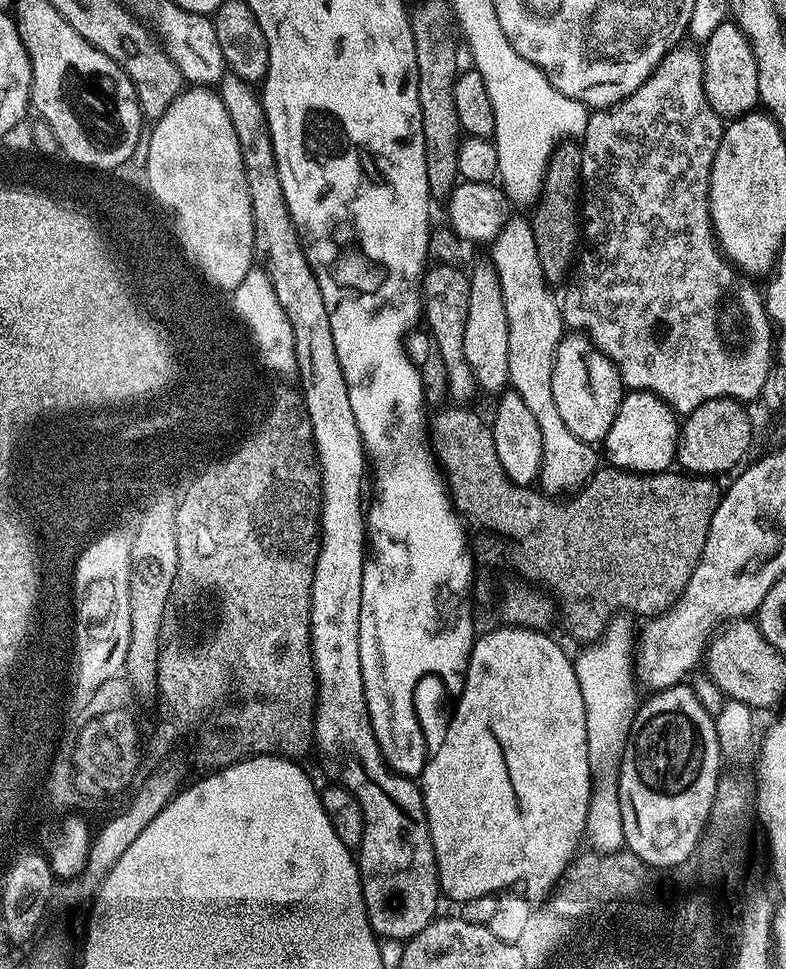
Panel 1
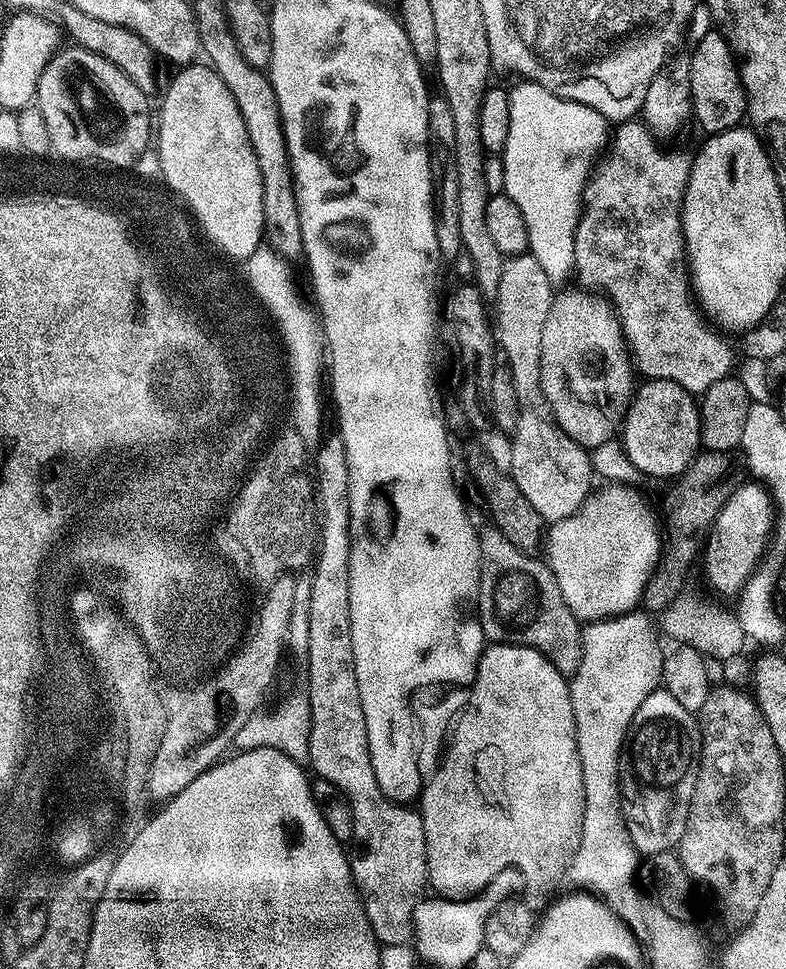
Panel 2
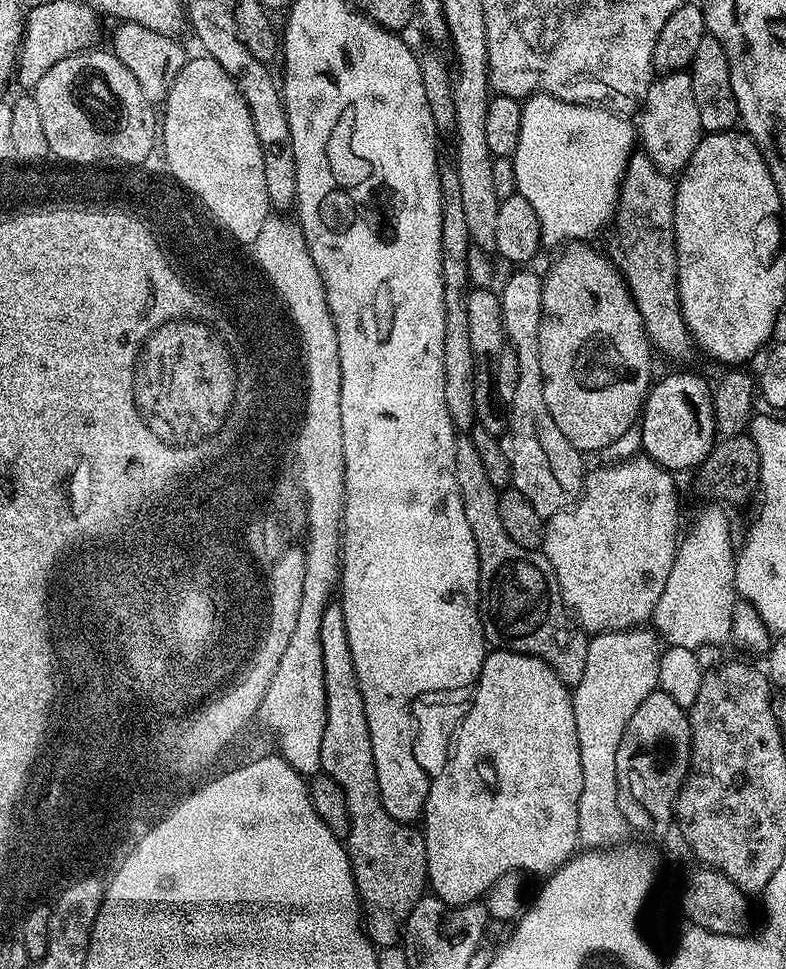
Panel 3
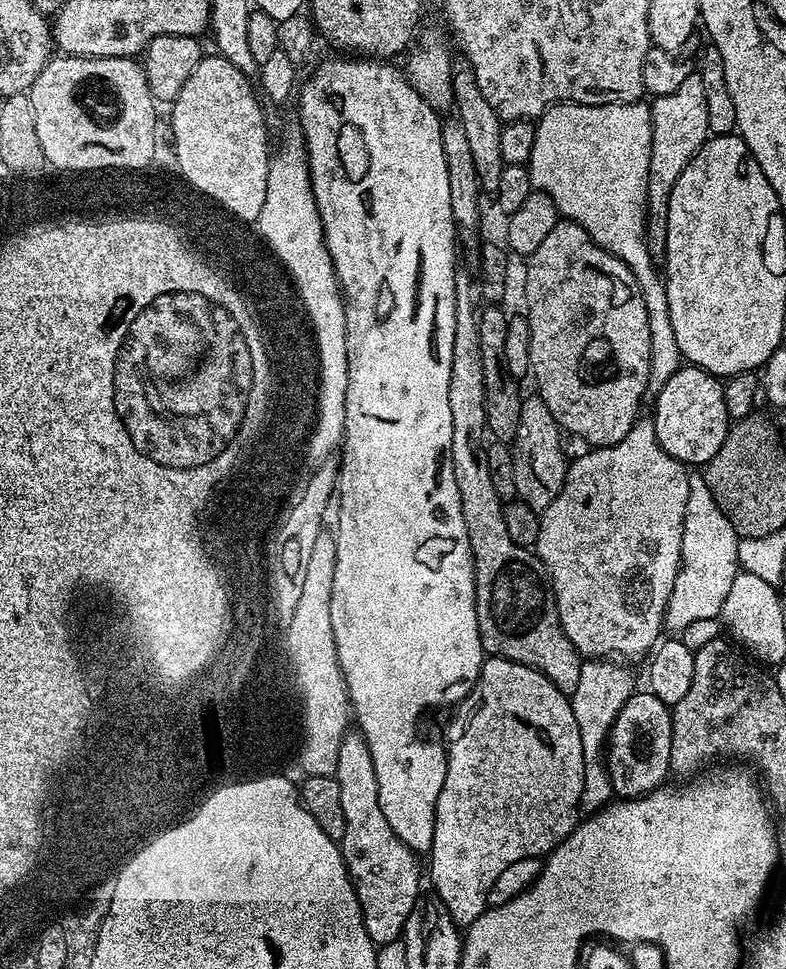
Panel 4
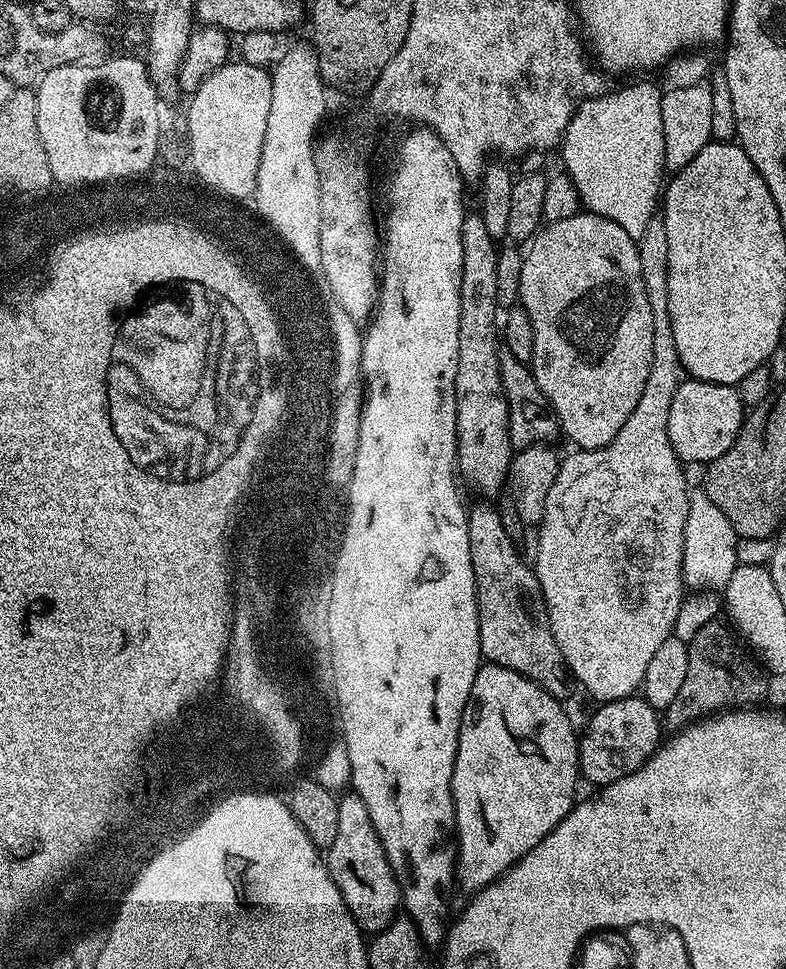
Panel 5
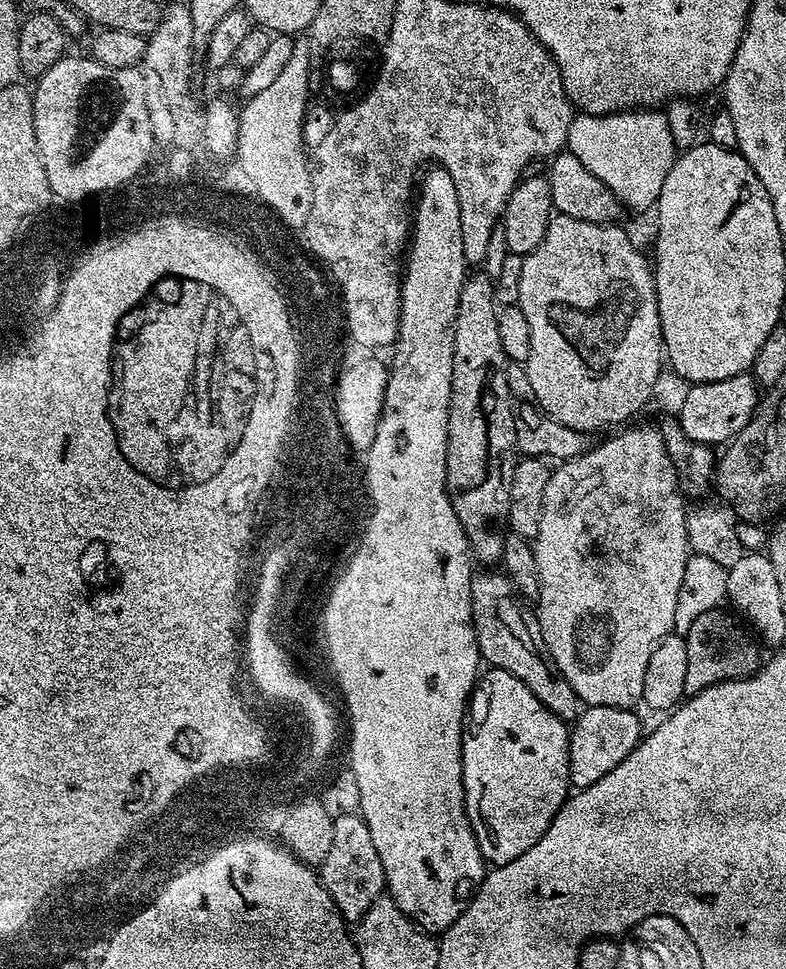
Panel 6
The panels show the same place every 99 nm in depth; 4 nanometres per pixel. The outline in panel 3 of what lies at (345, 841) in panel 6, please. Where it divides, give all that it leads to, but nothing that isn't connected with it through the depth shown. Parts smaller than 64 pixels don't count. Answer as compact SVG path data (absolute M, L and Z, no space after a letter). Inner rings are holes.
M339 603L329 604L322 614L322 670L326 686L326 730L322 736L323 775L334 778L346 794L350 810L350 830L346 837L348 861L354 874L356 889L360 895L362 916L366 921L369 940L377 949L394 948L401 943L402 929L407 925L414 906L425 895L428 884L428 863L426 862L426 842L423 831L412 824L395 820L386 812L380 801L378 774L374 770L374 750L370 746L370 726L366 722L364 699L360 693L360 683L354 670L354 658L350 654L350 642L346 634L346 622Z

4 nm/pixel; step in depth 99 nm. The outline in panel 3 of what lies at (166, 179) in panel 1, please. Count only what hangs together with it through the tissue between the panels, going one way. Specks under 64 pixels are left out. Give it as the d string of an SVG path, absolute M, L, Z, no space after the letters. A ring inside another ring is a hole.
M197 54L196 57L185 59L182 70L178 70L178 74L172 83L172 89L168 91L168 99L162 105L162 114L168 117L168 142L166 144L166 155L173 159L173 168L176 175L186 184L191 185L192 189L200 192L200 196L211 205L213 213L220 220L224 221L230 229L230 235L233 241L240 240L245 246L255 244L258 233L262 230L262 226L268 221L270 215L270 205L268 195L266 194L266 170L262 166L262 146L258 146L258 134L254 134L254 122L250 118L250 106L246 106L246 98L242 98L242 94L238 90L238 86L234 82L234 78L230 78L230 74L226 74L226 70L222 70L222 66L218 66L218 62L214 62L214 58Z

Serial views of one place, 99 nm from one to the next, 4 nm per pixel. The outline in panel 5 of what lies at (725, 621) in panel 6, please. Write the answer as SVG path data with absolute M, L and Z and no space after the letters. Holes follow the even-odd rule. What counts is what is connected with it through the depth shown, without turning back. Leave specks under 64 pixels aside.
M719 619L706 622L698 634L694 634L692 640L687 641L688 657L686 658L686 678L682 682L678 694L674 697L674 702L670 702L668 708L663 709L662 716L672 730L687 728L690 724L695 724L698 720L703 720L705 716L715 716L717 712L743 708L745 706L756 706L768 692L768 680L765 669L746 651L745 645L735 640L733 629L727 623L720 624Z

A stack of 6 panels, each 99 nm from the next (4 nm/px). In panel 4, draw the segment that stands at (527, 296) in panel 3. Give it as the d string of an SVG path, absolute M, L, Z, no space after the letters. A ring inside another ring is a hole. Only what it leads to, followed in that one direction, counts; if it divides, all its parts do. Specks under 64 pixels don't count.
M539 394L531 395L524 396L518 434L510 447L518 497L539 514L546 506L550 506L550 502L554 502L554 498L558 498L566 482L570 460L569 457L564 457L565 437L554 414L550 414L546 402Z

